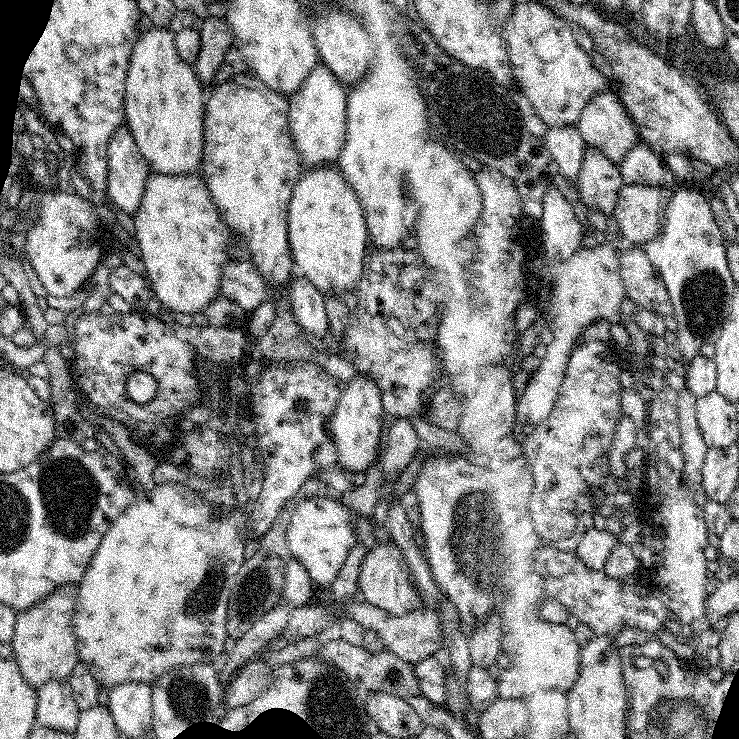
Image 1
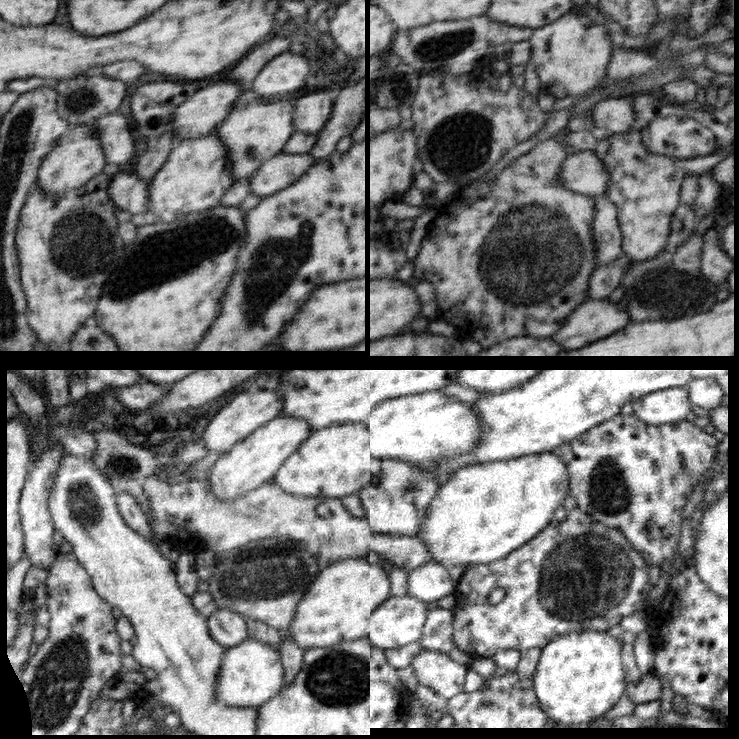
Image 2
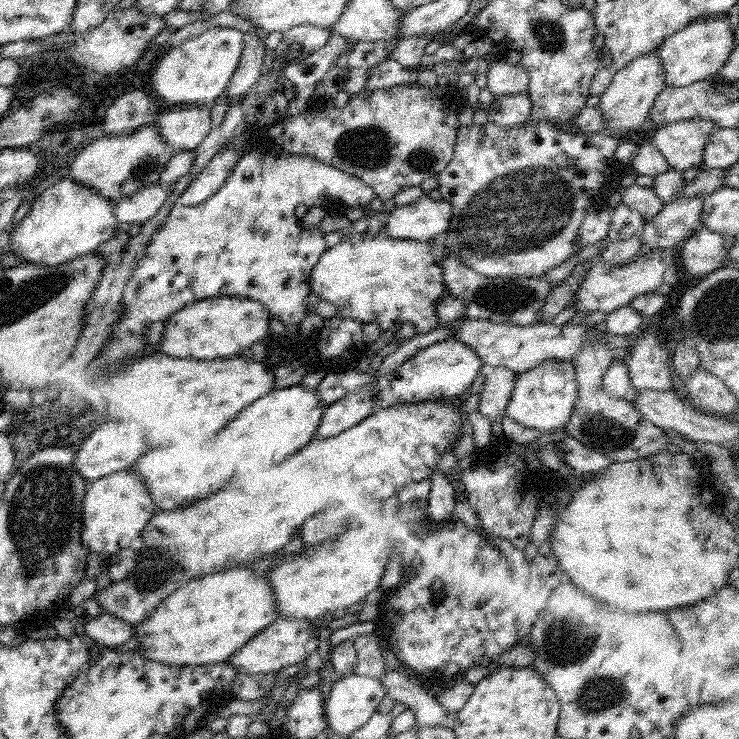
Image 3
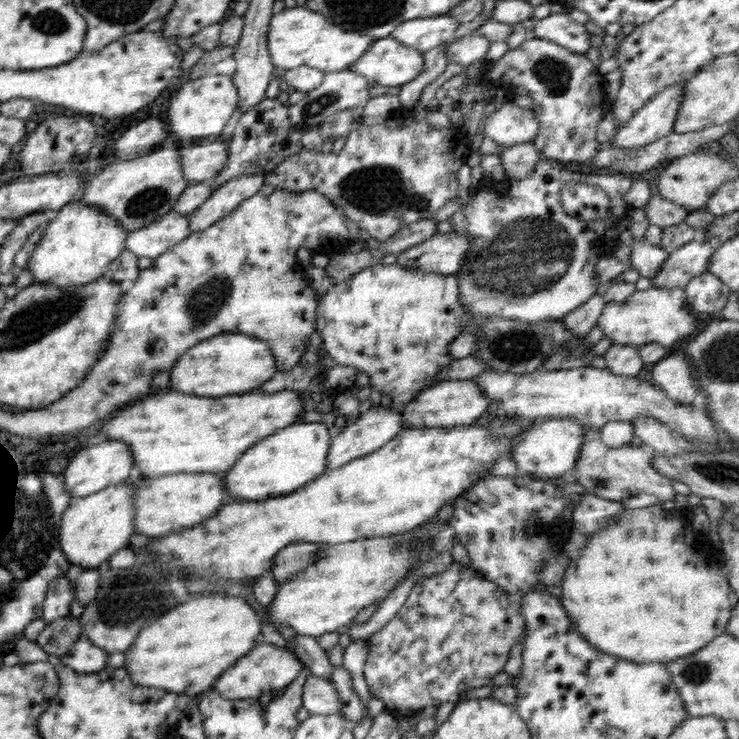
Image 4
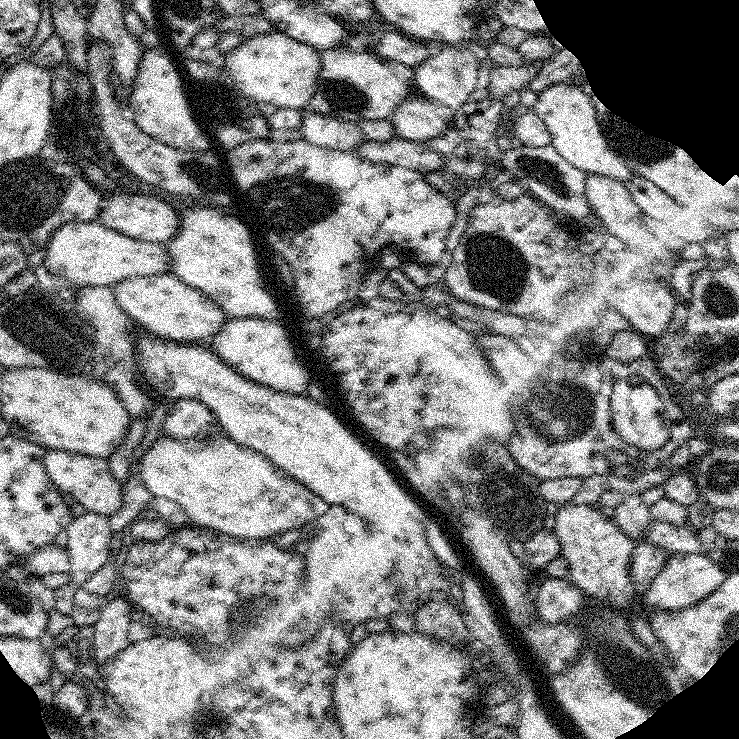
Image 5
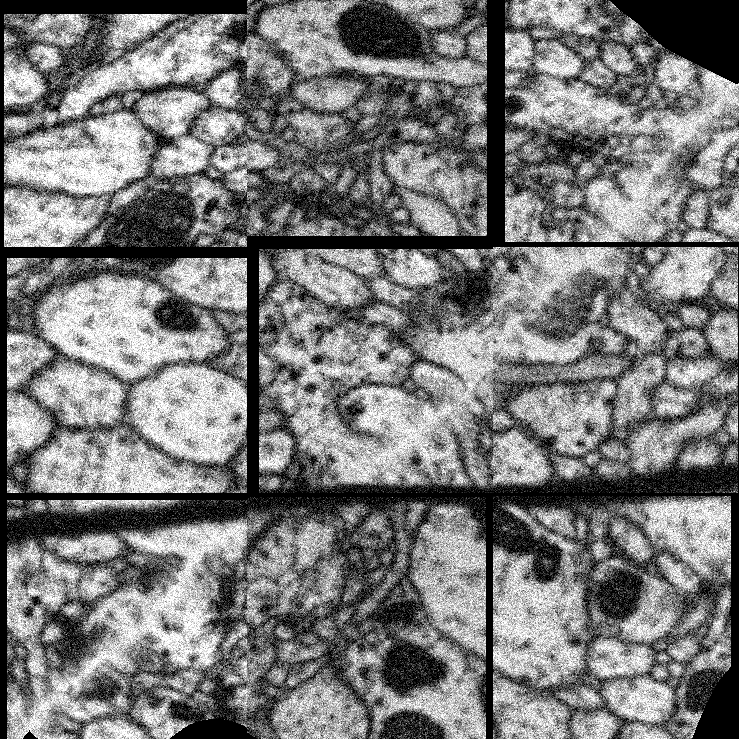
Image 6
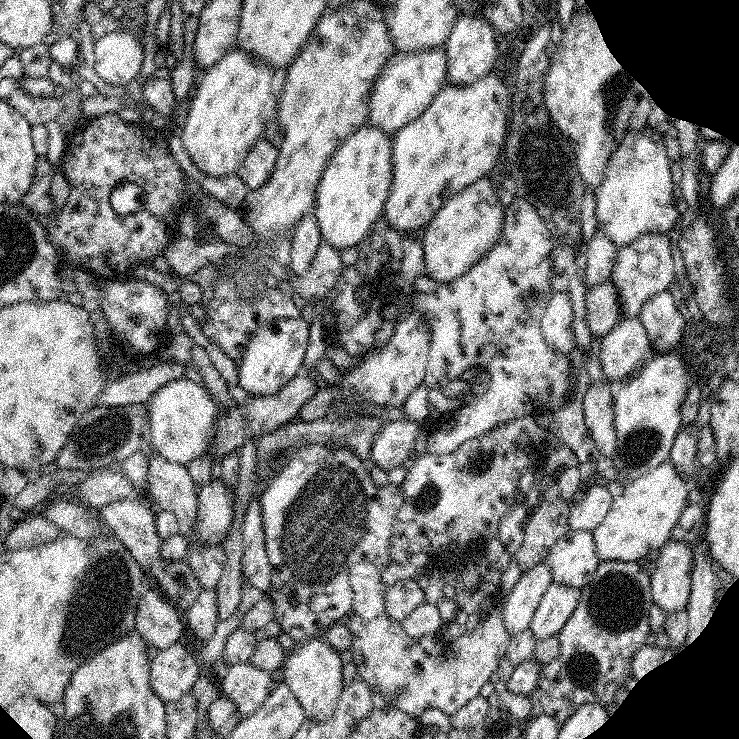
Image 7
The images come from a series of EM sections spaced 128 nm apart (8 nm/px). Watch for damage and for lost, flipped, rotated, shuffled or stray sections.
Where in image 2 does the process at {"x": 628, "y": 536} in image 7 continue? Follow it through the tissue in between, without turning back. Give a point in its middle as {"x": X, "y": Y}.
{"x": 411, "y": 3}

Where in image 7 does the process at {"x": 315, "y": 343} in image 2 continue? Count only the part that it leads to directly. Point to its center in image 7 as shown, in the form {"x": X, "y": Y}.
{"x": 469, "y": 223}

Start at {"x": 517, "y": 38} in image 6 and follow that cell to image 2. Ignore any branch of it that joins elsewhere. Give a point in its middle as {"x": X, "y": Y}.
{"x": 534, "y": 8}

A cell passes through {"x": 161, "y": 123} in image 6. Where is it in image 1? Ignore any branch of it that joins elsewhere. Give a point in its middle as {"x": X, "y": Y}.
{"x": 604, "y": 125}

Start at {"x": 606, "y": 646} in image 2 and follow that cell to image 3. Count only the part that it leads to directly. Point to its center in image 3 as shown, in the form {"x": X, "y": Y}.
{"x": 514, "y": 711}

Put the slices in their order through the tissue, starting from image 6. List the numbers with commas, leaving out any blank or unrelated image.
6, 1, 7, 3, 4, 5, 2

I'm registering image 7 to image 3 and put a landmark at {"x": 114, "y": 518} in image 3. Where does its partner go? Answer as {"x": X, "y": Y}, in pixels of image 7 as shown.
{"x": 412, "y": 26}

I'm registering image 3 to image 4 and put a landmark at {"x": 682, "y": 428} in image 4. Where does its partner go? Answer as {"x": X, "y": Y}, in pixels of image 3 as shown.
{"x": 690, "y": 378}

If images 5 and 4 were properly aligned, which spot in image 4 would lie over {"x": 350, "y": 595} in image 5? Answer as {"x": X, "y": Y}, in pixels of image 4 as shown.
{"x": 540, "y": 570}

